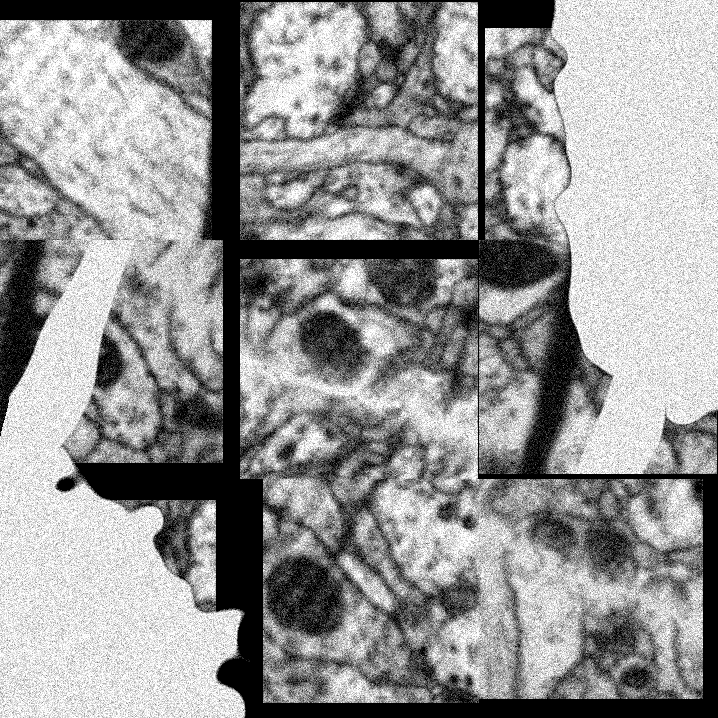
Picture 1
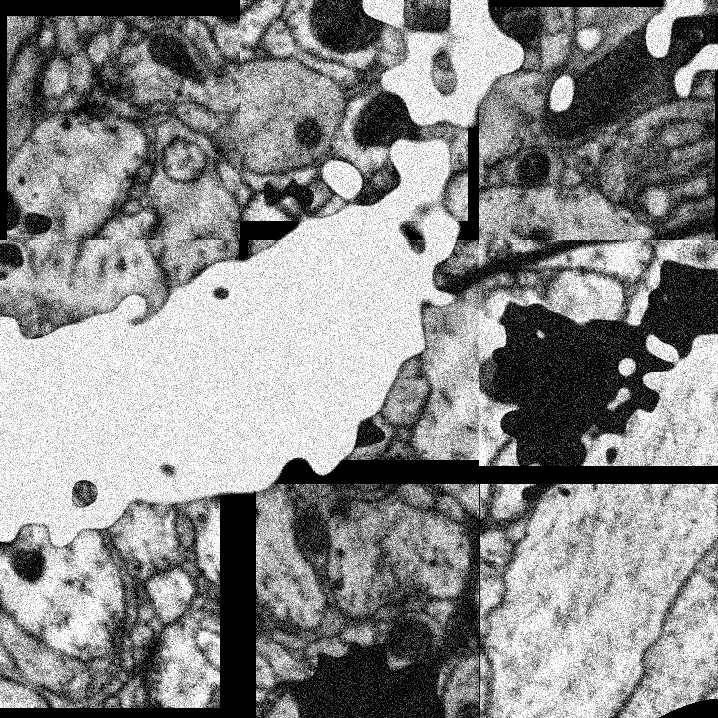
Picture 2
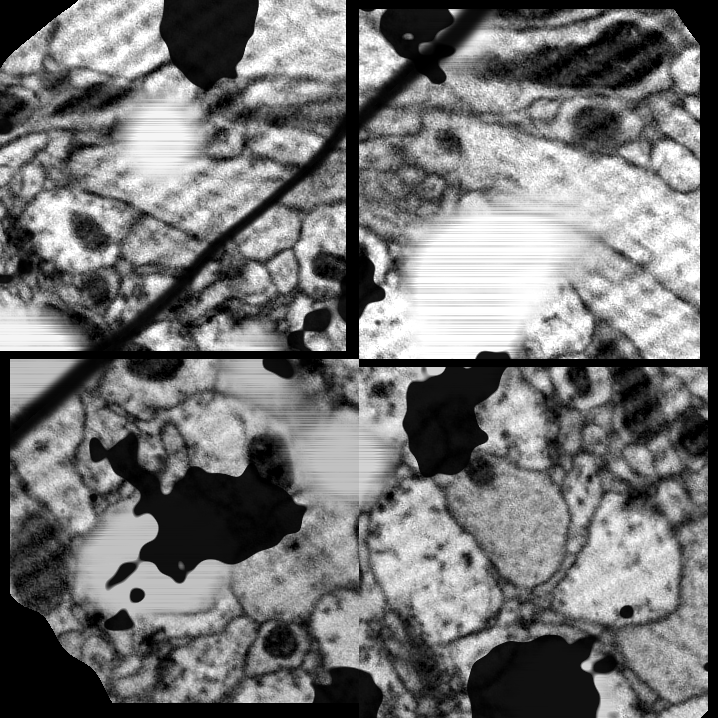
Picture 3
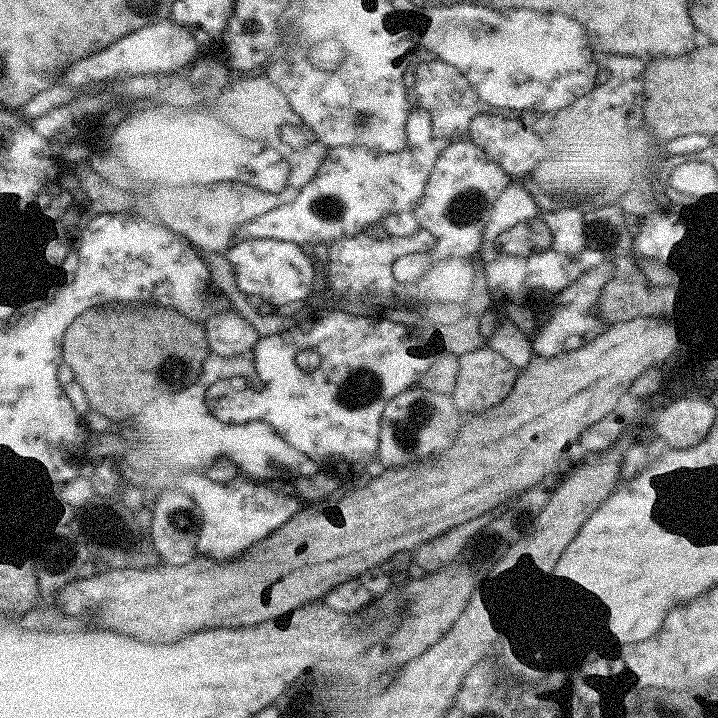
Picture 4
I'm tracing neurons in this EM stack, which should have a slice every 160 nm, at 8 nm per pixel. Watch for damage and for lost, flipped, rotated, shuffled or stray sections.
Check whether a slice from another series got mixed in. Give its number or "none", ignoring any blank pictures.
none

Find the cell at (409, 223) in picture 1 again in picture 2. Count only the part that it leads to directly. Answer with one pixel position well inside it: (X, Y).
(180, 681)

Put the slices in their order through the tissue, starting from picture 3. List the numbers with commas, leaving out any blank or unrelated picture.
3, 4, 1, 2

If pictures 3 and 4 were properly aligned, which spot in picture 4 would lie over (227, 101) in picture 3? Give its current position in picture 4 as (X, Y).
(631, 458)

